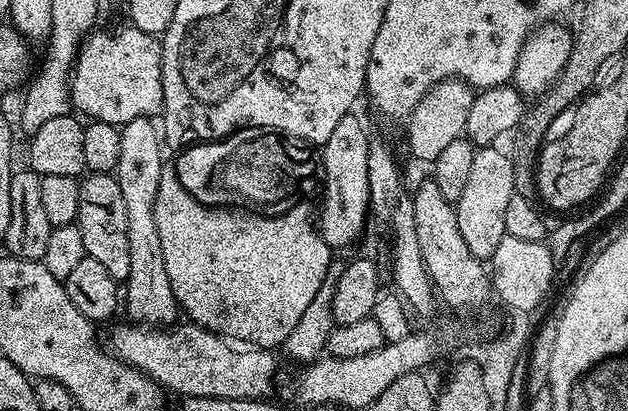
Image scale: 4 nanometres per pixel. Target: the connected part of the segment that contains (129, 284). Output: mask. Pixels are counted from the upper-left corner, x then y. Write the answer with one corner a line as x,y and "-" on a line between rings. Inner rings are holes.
143,115
120,127
122,146
114,174
126,204
126,237
130,240
130,273
122,283
122,307
128,310
127,318
131,322
159,329
175,324
181,309
174,297
174,285
170,285
170,276
166,273
166,260
162,258
158,221
154,221
158,185
162,185
166,163
160,148
160,131
152,122
149,116

